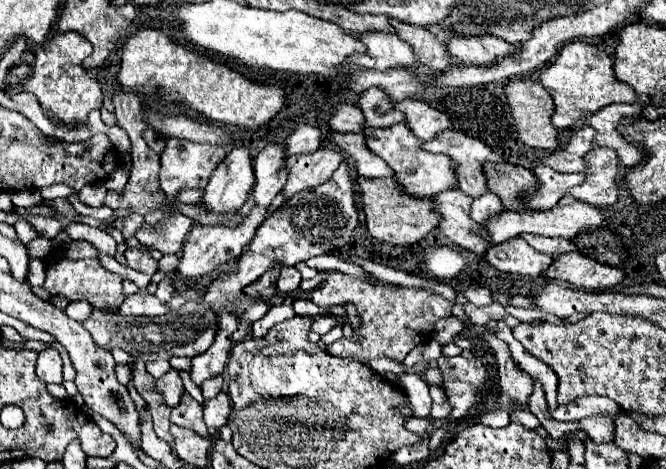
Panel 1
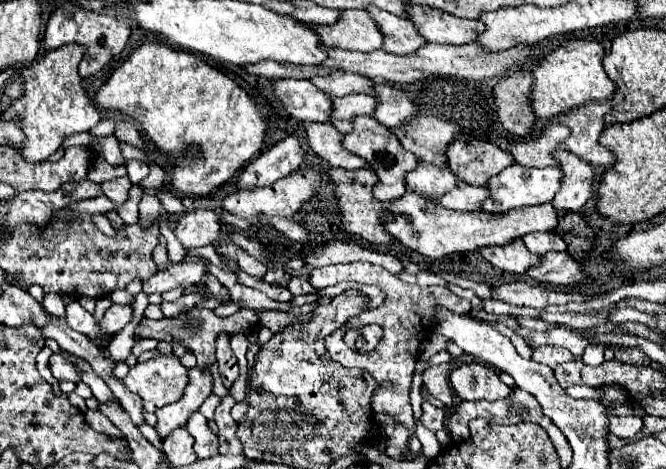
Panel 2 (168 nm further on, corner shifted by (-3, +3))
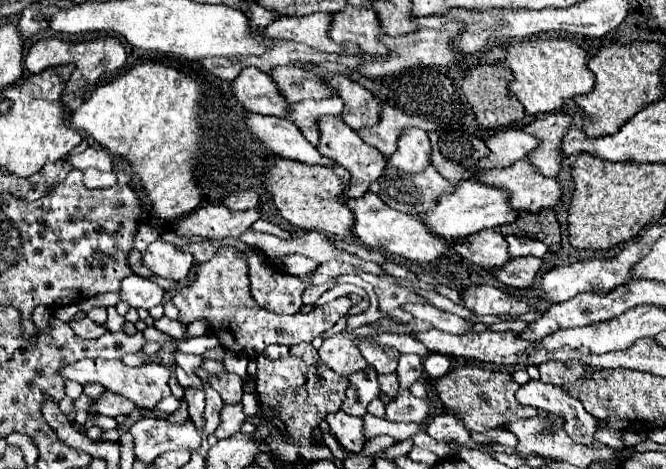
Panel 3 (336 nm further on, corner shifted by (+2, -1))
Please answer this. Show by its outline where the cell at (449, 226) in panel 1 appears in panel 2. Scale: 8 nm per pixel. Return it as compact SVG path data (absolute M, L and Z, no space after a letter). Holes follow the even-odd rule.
M421 161L419 169L407 173L407 185L427 201L435 203L437 197L455 189L459 179L449 169L439 169L437 165Z

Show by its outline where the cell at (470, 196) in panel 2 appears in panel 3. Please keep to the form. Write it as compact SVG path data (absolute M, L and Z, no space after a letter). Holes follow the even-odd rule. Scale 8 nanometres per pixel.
M388 165L382 177L370 183L368 189L392 209L406 215L418 215L422 209L434 205L434 197L438 197L438 193L450 193L454 185L448 183L432 165L422 173L402 173Z

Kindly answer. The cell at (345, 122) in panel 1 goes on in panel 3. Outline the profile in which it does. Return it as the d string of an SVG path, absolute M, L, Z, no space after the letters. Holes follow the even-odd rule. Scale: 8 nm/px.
M242 69L240 75L230 83L230 91L246 111L286 117L288 103L282 95L278 95L278 87L274 85L274 81L260 69Z

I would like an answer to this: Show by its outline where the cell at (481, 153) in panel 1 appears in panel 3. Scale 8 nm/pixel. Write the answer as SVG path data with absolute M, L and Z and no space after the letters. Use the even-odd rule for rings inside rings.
M382 105L380 107L380 119L376 125L372 127L364 127L358 129L356 133L362 137L362 141L366 141L368 145L376 147L382 155L392 155L396 149L396 141L398 141L398 133L402 133L402 129L406 129L408 125L420 127L424 131L434 131L436 125L430 123L424 117L418 115L406 115L404 111L390 107L390 105Z

